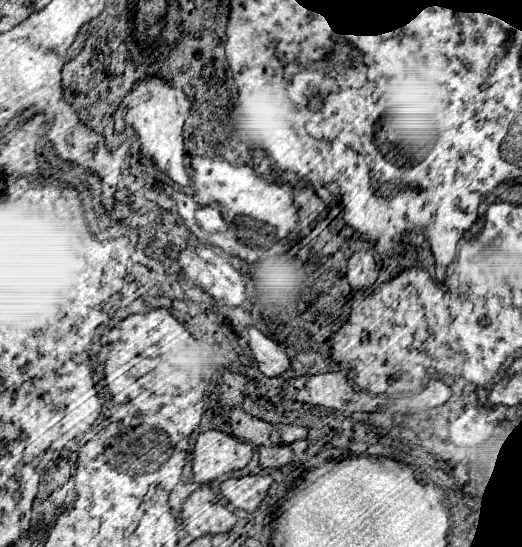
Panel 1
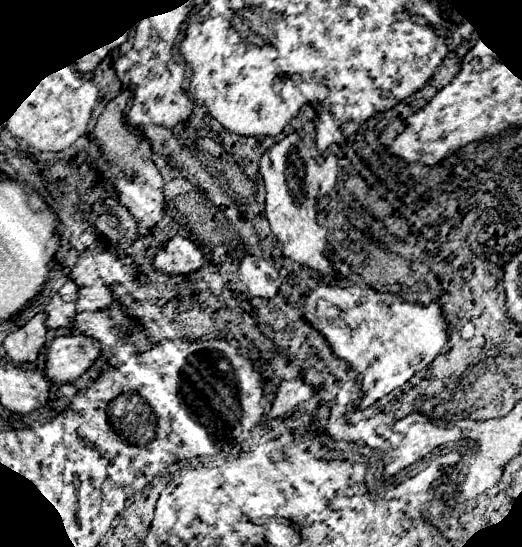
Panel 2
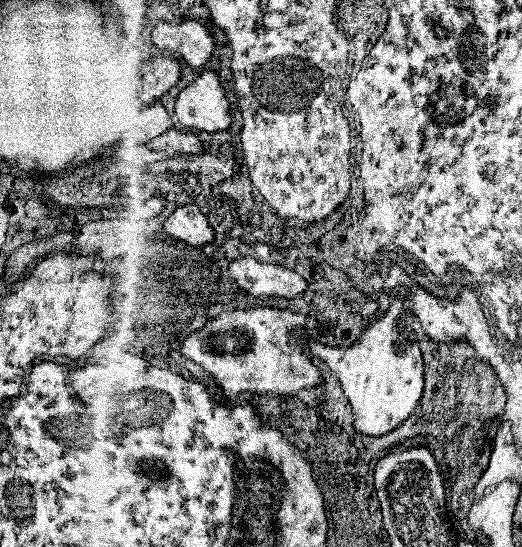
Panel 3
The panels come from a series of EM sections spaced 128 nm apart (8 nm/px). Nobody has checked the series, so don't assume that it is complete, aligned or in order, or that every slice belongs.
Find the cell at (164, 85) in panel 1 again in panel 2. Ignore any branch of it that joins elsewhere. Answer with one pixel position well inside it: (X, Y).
(388, 340)

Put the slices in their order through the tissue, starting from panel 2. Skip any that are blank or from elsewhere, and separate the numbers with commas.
2, 3, 1

